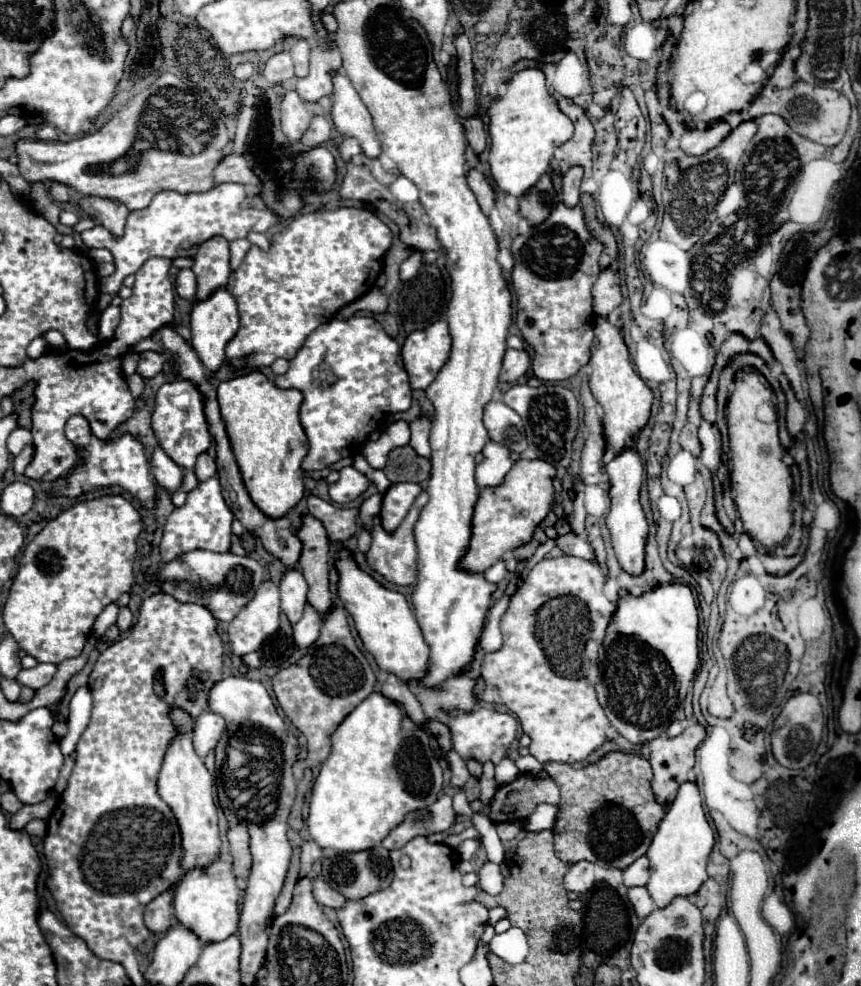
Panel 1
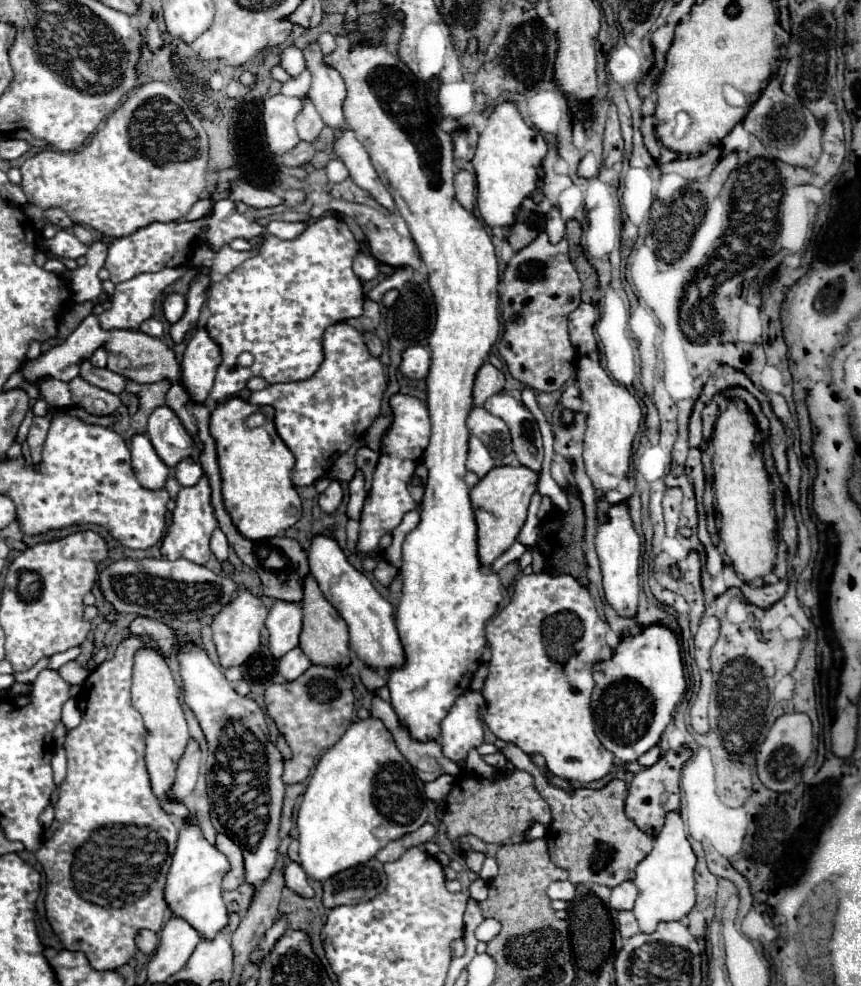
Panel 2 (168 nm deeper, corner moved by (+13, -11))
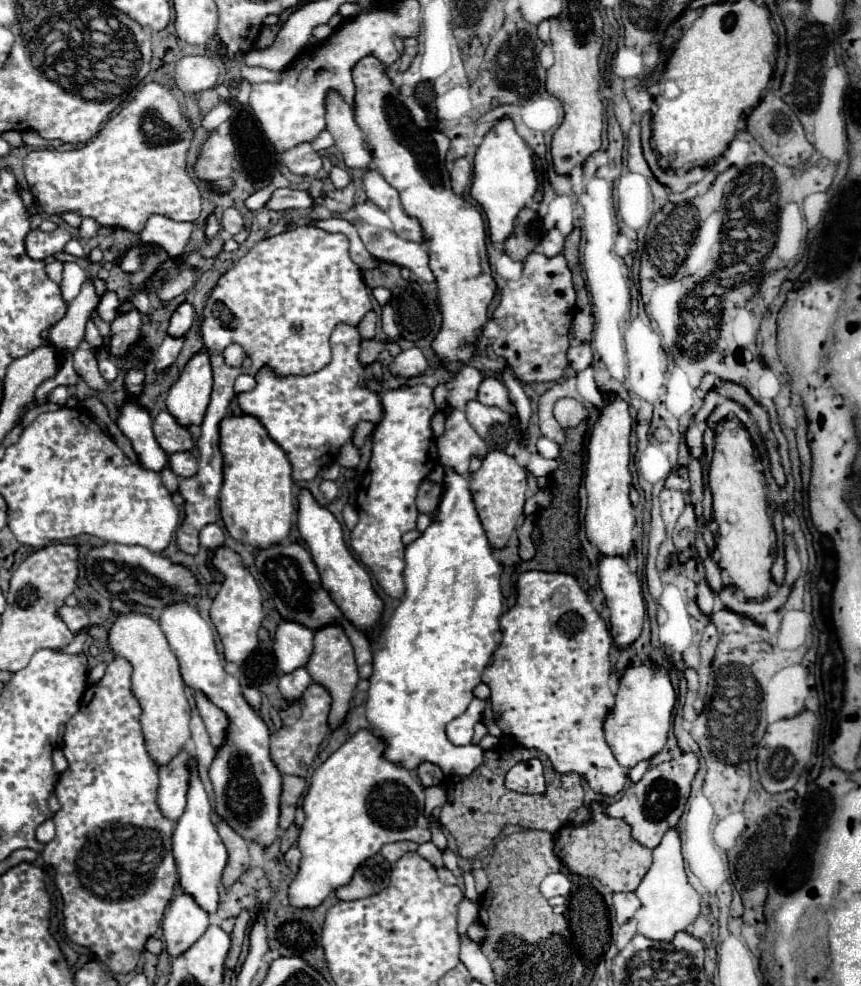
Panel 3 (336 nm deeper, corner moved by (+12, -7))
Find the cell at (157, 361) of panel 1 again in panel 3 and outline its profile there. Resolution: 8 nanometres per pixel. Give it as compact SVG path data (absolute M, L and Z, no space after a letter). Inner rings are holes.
M83 340L79 344L79 348L73 352L73 366L75 372L97 392L103 392L109 388L109 382L101 376L99 368L97 368L97 356L93 356L91 346Z

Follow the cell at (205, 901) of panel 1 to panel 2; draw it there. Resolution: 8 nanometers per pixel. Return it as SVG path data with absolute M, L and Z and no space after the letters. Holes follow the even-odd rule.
M196 818L184 820L182 826L180 826L180 836L178 836L176 852L174 852L174 856L172 856L172 866L170 866L170 870L168 870L164 896L166 896L166 902L168 902L170 910L172 910L176 916L182 916L186 922L190 922L206 940L212 940L212 938L226 926L226 922L228 922L228 912L226 912L226 906L224 906L224 902L222 902L222 886L220 886L220 882L222 882L222 878L224 878L224 874L226 874L228 870L230 870L230 864L228 864L226 856L224 856L222 852L218 852L218 848L212 846L212 844L204 838L204 834L202 834L202 830L200 830Z

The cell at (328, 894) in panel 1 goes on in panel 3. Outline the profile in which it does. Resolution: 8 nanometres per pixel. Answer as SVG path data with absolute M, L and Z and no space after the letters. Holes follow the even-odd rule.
M291 846L289 850L287 850L287 854L285 854L285 862L287 862L287 866L291 868L291 872L299 872L299 860L301 860L301 852L299 852L299 848L297 846Z

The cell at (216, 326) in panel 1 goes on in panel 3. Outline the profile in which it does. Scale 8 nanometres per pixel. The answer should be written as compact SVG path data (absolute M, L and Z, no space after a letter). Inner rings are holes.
M197 352L183 368L179 380L167 394L167 410L179 424L201 424L213 386L213 370L209 354Z

